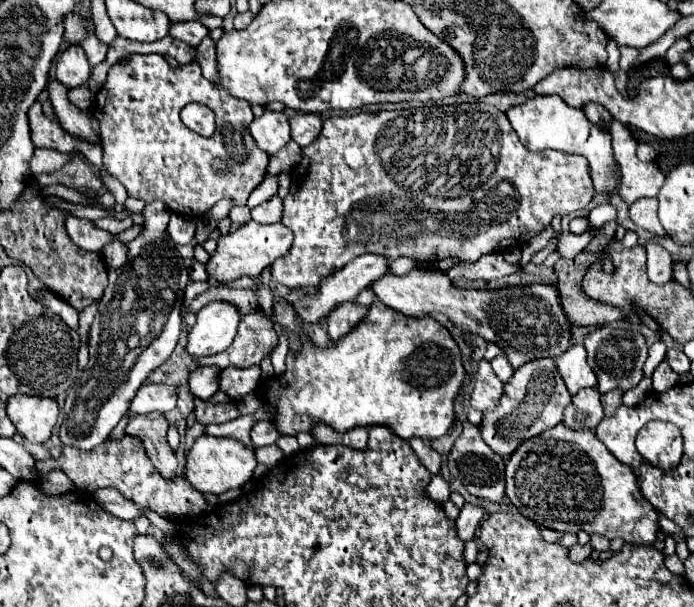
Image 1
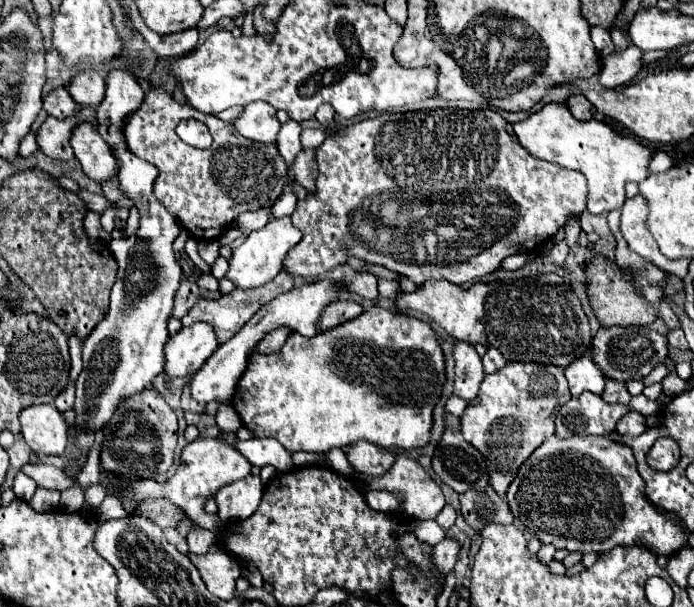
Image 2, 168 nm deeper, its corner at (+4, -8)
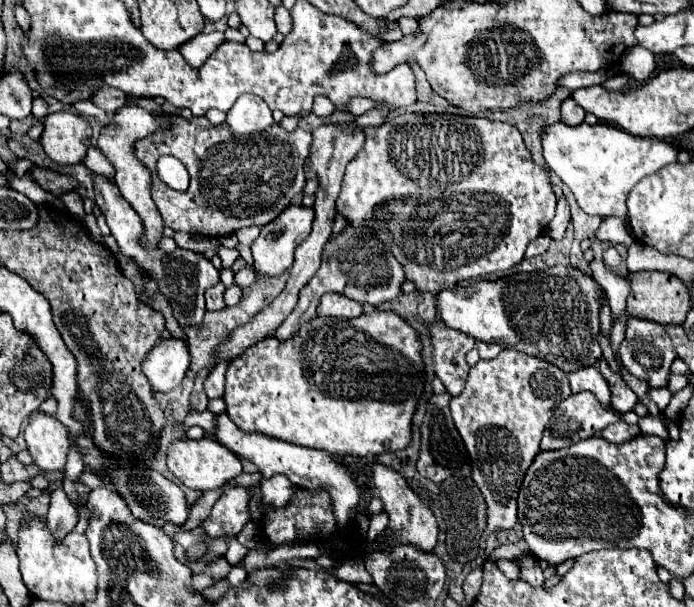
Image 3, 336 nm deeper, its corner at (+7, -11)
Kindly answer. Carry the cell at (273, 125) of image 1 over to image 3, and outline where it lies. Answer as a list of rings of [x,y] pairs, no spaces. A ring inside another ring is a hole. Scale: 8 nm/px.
[[[253,94],[241,96],[227,112],[227,126],[233,134],[249,136],[253,132],[265,132],[275,124],[269,106]]]

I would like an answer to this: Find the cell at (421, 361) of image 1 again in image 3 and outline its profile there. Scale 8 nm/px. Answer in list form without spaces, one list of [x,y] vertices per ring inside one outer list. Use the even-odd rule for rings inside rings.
[[[373,310],[371,314],[361,314],[359,318],[353,320],[337,320],[337,318],[313,318],[311,322],[303,324],[299,334],[293,336],[287,342],[277,342],[273,336],[267,336],[265,340],[259,340],[251,348],[247,348],[237,360],[233,360],[227,368],[227,380],[225,380],[225,404],[227,404],[227,416],[243,430],[243,432],[259,432],[271,438],[285,438],[283,442],[305,446],[305,448],[315,448],[315,450],[325,450],[335,456],[351,454],[351,456],[379,456],[383,452],[397,452],[403,450],[411,444],[411,422],[413,414],[417,408],[417,402],[423,394],[425,388],[425,366],[421,358],[421,334],[409,326],[399,314],[395,312],[385,312],[385,310]]]

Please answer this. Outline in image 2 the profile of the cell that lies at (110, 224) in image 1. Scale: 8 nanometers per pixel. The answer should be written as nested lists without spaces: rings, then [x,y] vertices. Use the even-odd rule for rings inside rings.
[[[106,209],[106,211],[102,213],[102,227],[104,227],[106,231],[112,231],[112,229],[116,227],[114,219],[116,219],[118,215],[128,215],[128,209]]]

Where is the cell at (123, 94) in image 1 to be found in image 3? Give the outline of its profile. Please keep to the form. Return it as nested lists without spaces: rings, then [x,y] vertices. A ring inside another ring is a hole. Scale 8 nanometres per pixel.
[[[153,112],[159,118],[167,118],[171,124],[169,128],[161,128],[143,140],[135,144],[135,156],[147,164],[153,172],[153,200],[163,216],[165,226],[173,228],[175,232],[189,232],[189,234],[201,234],[209,238],[223,238],[227,234],[237,232],[243,226],[265,226],[271,220],[275,220],[287,206],[289,202],[303,190],[305,186],[305,162],[309,156],[309,144],[311,144],[311,132],[305,132],[297,128],[295,132],[285,132],[279,124],[275,124],[267,132],[255,132],[247,138],[235,136],[225,124],[219,126],[209,126],[209,132],[183,132],[181,126],[189,124],[183,116],[165,116],[161,112]],[[161,156],[175,156],[183,162],[187,168],[191,182],[185,192],[169,188],[157,174],[157,160]]]

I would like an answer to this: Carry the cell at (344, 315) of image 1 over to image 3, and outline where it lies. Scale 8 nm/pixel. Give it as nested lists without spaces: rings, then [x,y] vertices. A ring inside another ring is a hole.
[[[325,294],[321,298],[321,304],[317,306],[317,316],[329,316],[329,318],[357,318],[361,316],[363,308],[359,302],[341,296],[341,294]]]

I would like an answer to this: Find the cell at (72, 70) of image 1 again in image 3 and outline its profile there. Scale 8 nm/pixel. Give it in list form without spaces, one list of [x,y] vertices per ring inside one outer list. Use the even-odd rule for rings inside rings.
[[[99,88],[89,100],[107,114],[113,114],[117,108],[121,108],[121,104],[127,102],[127,94],[117,88]]]

